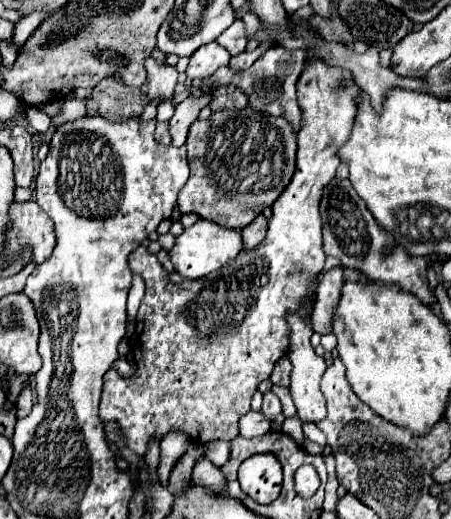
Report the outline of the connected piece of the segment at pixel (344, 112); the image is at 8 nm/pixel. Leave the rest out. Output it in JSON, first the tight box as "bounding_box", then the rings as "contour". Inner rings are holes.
{"bounding_box":[99,49,363,455],"contour":[[[303,49],[307,59],[303,63],[303,71],[301,71],[301,77],[297,81],[297,97],[299,97],[299,107],[303,111],[303,127],[301,127],[301,133],[297,135],[297,163],[295,163],[295,173],[293,173],[293,179],[291,183],[287,185],[287,189],[281,193],[281,197],[271,205],[271,217],[269,217],[269,227],[267,227],[267,235],[265,239],[255,247],[255,249],[243,249],[237,259],[233,259],[231,263],[227,263],[223,269],[207,275],[207,277],[201,277],[201,279],[185,279],[185,277],[179,277],[179,273],[167,273],[163,269],[163,265],[159,263],[157,255],[153,255],[147,247],[137,247],[133,253],[131,253],[131,259],[129,259],[129,267],[133,273],[139,273],[143,275],[145,279],[145,297],[143,297],[143,303],[139,307],[139,315],[137,315],[137,341],[131,341],[131,349],[133,349],[133,357],[135,357],[135,373],[127,379],[123,379],[114,368],[107,371],[107,375],[103,377],[103,395],[101,395],[101,407],[99,407],[99,415],[103,421],[111,421],[115,419],[117,423],[121,423],[121,429],[123,433],[127,435],[127,441],[131,443],[131,449],[137,451],[139,455],[145,455],[145,449],[147,449],[147,441],[155,435],[157,439],[161,439],[165,433],[172,430],[185,431],[189,433],[195,441],[199,443],[207,443],[207,441],[215,441],[215,439],[225,439],[225,441],[231,441],[239,429],[237,429],[237,421],[249,411],[249,405],[251,405],[251,397],[253,393],[257,391],[259,383],[267,381],[271,377],[271,371],[273,371],[273,365],[279,357],[283,357],[287,353],[287,347],[289,347],[289,339],[287,339],[287,323],[283,323],[283,311],[287,311],[287,307],[291,307],[291,303],[295,303],[295,299],[299,299],[299,295],[303,295],[303,287],[307,287],[307,275],[315,275],[315,271],[321,271],[323,265],[325,265],[325,251],[323,251],[323,239],[321,239],[321,217],[319,217],[319,199],[321,199],[321,191],[323,187],[335,177],[335,169],[337,165],[341,163],[339,159],[339,149],[345,145],[345,141],[349,139],[351,131],[353,131],[353,123],[355,123],[355,115],[357,115],[357,105],[359,105],[359,99],[361,99],[361,93],[363,89],[355,83],[353,75],[349,69],[343,69],[343,67],[335,67],[335,65],[329,65],[325,63],[313,49]],[[295,267],[303,267],[303,271],[299,271],[299,275],[291,275],[291,271],[295,271]]]}

